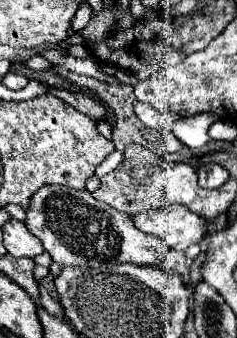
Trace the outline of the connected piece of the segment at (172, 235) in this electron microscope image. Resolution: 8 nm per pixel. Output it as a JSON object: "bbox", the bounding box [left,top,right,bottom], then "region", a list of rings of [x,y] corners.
{"bbox":[132,204,204,252],"region":[[[182,204],[136,212],[132,216],[132,222],[138,230],[160,238],[168,248],[180,252],[192,244],[198,244],[204,236],[204,220]]]}

